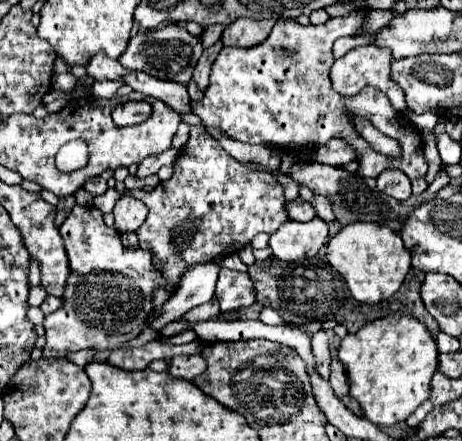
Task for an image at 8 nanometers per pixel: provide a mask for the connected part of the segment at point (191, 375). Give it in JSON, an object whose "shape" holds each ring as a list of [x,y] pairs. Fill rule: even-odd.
{"shape":[[[194,354],[194,356],[176,356],[170,362],[168,374],[174,378],[186,378],[186,380],[194,380],[198,374],[202,374],[202,370],[206,370],[206,362],[202,356]]]}

